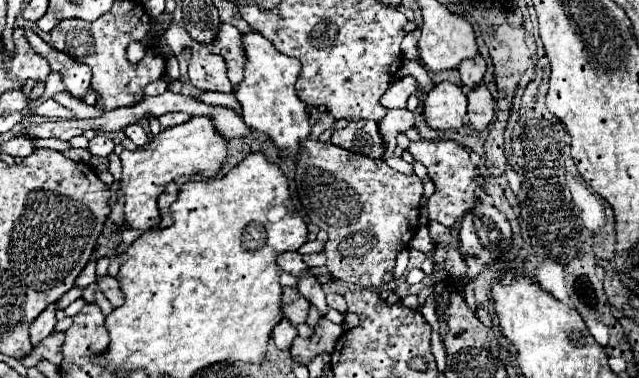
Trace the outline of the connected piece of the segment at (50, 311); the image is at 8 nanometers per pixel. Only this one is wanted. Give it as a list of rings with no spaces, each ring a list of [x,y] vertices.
[[[51,304],[49,308],[45,308],[45,312],[41,312],[41,316],[37,316],[33,320],[33,324],[31,324],[31,344],[41,342],[43,338],[47,338],[53,332],[55,322],[57,322],[55,312],[57,312],[57,308]]]

